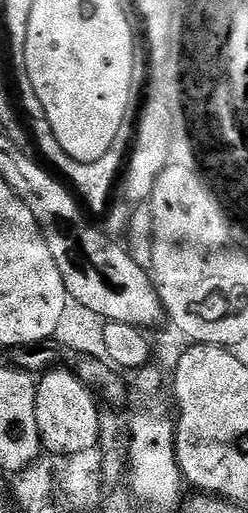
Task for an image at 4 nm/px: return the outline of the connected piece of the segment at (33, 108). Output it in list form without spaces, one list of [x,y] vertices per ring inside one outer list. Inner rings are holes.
[[[23,84],[23,87],[17,90],[17,97],[19,97],[20,104],[18,104],[18,107],[21,109],[21,112],[21,107],[23,107],[24,113],[22,112],[22,115],[29,121],[29,132],[33,137],[33,144],[36,144],[36,146],[39,147],[40,153],[38,152],[38,155],[42,157],[42,159],[46,161],[56,173],[66,177],[66,179],[73,185],[74,191],[81,197],[81,200],[85,203],[90,202],[94,205],[95,210],[96,208],[100,208],[100,205],[104,204],[105,201],[112,199],[113,193],[111,193],[111,187],[114,186],[115,179],[117,179],[118,176],[120,179],[121,169],[125,164],[125,153],[129,148],[128,142],[127,144],[125,142],[126,139],[120,138],[115,140],[113,146],[109,146],[109,150],[106,154],[103,155],[102,158],[97,158],[97,162],[93,162],[92,164],[82,164],[73,158],[69,158],[69,154],[65,154],[65,150],[61,150],[61,142],[57,142],[57,138],[53,134],[53,130],[45,118],[45,110],[41,106],[41,102],[37,98],[33,86],[31,84]]]

